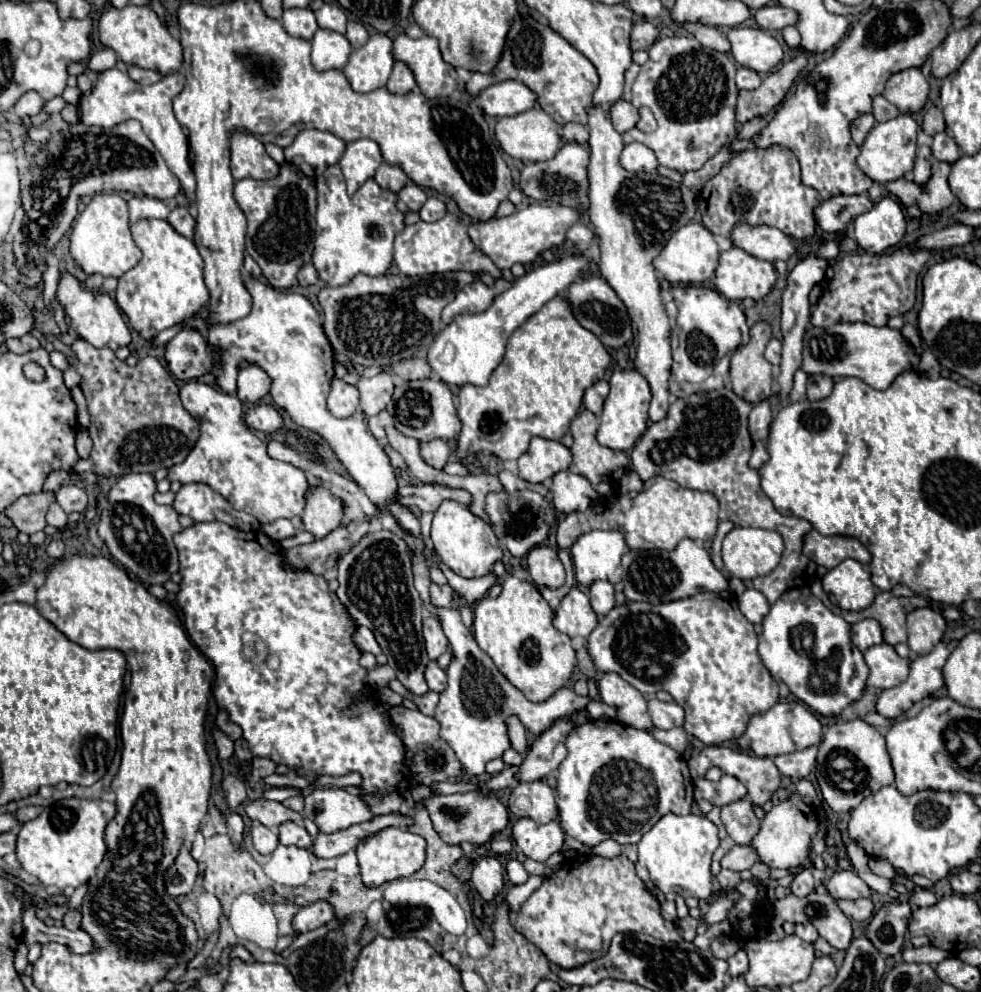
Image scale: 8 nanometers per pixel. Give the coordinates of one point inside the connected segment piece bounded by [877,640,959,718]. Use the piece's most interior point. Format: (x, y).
(925, 676)

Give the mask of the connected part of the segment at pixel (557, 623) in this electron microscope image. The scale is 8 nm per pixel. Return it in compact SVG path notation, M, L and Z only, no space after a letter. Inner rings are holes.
M573 586L557 606L553 626L571 638L573 636L587 638L591 630L597 626L597 614L591 610L589 598L577 586Z

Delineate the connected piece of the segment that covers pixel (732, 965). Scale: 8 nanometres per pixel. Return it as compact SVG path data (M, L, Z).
M739 948L729 960L729 976L739 976L739 974L745 974L747 972L747 966L749 966L749 960L747 960L747 952L743 948Z

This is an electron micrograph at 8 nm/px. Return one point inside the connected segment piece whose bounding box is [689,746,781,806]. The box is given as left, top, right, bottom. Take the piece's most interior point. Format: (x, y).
(758, 774)

